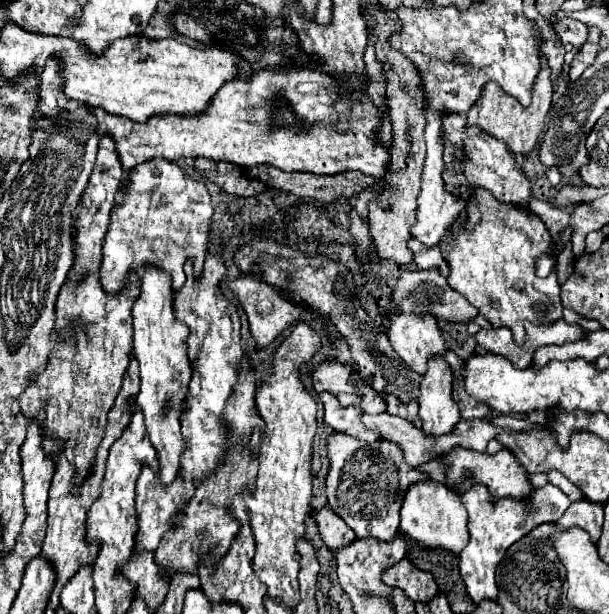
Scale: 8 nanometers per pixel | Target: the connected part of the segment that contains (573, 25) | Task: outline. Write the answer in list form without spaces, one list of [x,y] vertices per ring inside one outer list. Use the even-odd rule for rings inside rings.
[[[576,19],[556,21],[554,29],[556,29],[558,37],[560,37],[560,43],[562,45],[572,45],[576,51],[580,51],[582,45],[588,41],[588,29],[586,29],[586,25],[576,21]]]

